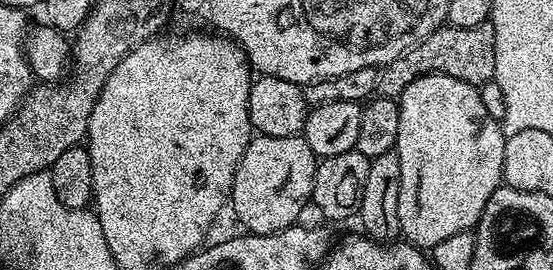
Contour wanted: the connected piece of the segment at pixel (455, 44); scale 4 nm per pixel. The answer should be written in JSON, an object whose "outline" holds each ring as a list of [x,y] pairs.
{"outline":[[[490,22],[472,28],[458,28],[447,24],[433,30],[433,34],[426,36],[421,43],[414,44],[409,50],[393,58],[393,62],[384,64],[379,69],[379,81],[375,91],[380,96],[397,98],[403,93],[405,86],[409,86],[409,82],[422,76],[432,76],[434,72],[476,86],[495,79],[495,35]]]}

